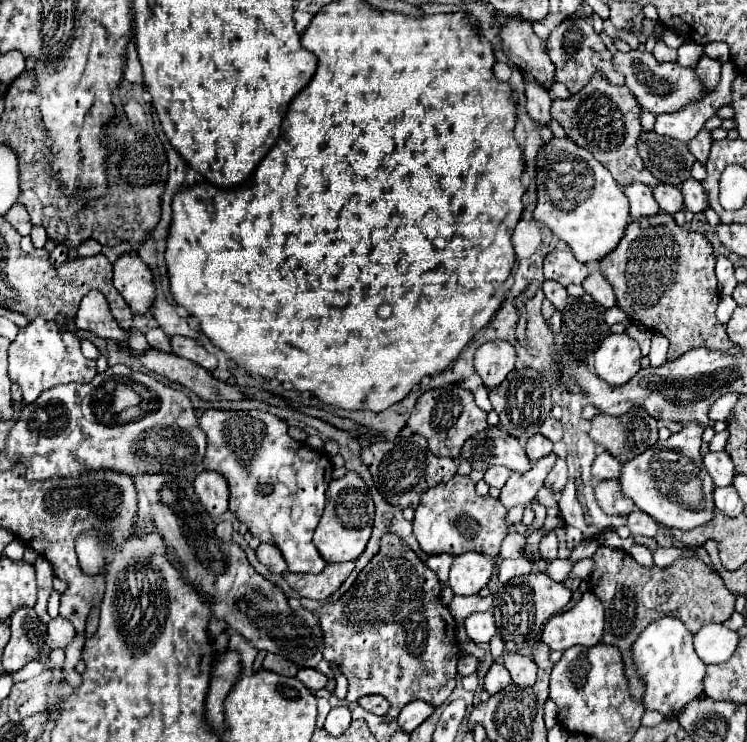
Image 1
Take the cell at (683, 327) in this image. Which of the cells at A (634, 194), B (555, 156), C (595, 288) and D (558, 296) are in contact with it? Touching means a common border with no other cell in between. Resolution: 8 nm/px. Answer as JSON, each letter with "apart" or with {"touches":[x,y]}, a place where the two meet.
{"A":{"touches":[645,216]},"B":{"touches":[617,242]},"C":{"touches":[610,286]},"D":"apart"}

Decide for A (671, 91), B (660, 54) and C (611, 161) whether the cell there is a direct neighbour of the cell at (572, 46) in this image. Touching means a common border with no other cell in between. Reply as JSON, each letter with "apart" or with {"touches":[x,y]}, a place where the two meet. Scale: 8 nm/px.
{"A":{"touches":[617,70]},"B":"apart","C":{"touches":[604,76]}}

